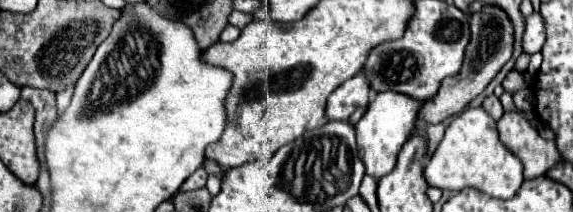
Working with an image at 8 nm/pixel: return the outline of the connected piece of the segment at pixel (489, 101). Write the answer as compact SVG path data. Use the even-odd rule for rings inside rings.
M489 95L485 101L483 101L483 109L495 119L499 121L501 115L503 115L503 107L501 107L501 101L495 97L495 95Z

